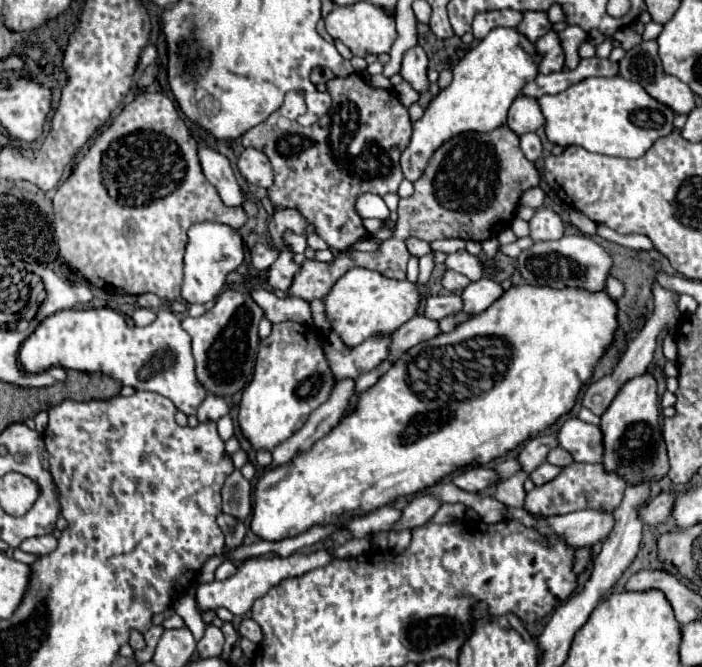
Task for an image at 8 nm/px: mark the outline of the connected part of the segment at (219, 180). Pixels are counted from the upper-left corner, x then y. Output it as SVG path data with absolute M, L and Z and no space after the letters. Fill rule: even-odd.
M198 145L198 157L200 157L200 165L202 165L206 179L218 189L224 205L230 205L230 207L242 205L242 201L244 201L242 191L232 173L228 157L224 157L222 153L218 153L210 147L204 147L204 145Z

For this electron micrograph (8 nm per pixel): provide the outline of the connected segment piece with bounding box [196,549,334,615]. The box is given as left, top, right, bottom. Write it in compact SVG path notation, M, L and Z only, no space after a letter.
M318 549L312 553L292 553L290 557L278 557L278 555L264 555L264 557L250 557L246 559L238 571L228 577L226 581L212 581L212 583L204 583L198 585L196 591L196 605L198 609L206 611L206 609L216 609L216 607L226 607L228 611L232 611L234 615L244 615L246 611L250 611L252 603L262 597L270 587L278 585L284 579L290 577L300 577L312 569L318 569L322 565L328 565L334 559L334 551L332 549Z

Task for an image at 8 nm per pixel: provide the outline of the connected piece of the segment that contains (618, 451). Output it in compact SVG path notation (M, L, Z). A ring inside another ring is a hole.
M650 371L632 377L622 385L612 405L602 415L600 429L604 431L604 469L620 473L630 485L654 481L668 473L666 445L658 427L658 385Z

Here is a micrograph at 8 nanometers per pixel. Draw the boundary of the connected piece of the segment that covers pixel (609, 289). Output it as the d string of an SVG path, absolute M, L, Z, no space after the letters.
M608 277L608 281L606 281L606 293L608 293L612 299L620 299L620 297L624 295L624 285L622 285L618 279Z

